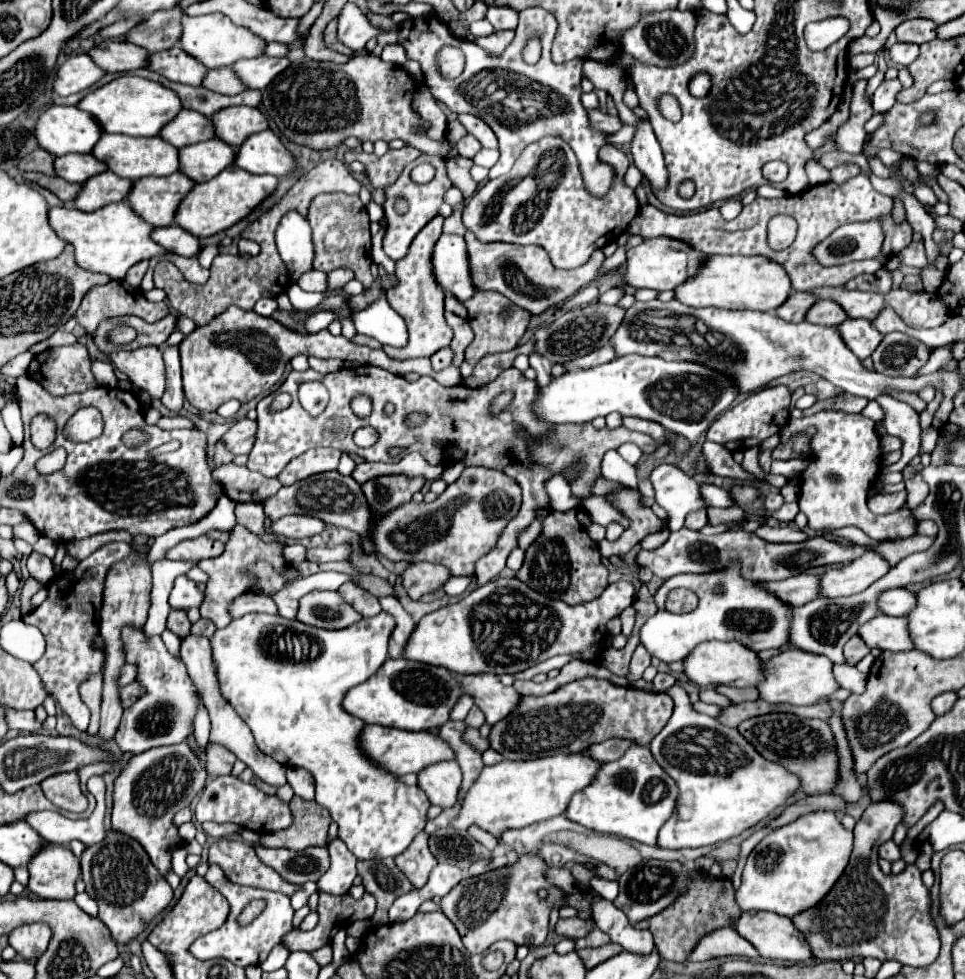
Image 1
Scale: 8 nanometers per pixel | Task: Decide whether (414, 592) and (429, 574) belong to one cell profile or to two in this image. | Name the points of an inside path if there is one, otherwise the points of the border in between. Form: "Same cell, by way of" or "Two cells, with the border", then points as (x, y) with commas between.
Same cell, by way of (424, 584)

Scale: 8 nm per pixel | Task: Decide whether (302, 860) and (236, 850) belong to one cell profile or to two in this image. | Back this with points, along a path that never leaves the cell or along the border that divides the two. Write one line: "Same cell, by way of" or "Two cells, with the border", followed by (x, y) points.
Two cells, with the border (255, 847), (256, 855), (262, 863), (269, 865), (286, 881), (300, 887)

